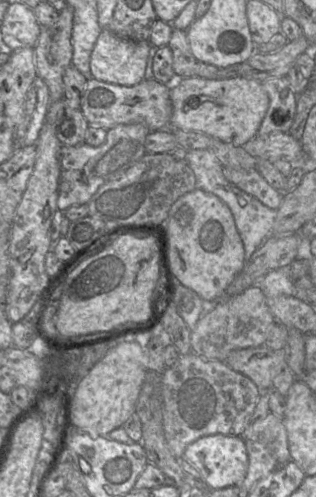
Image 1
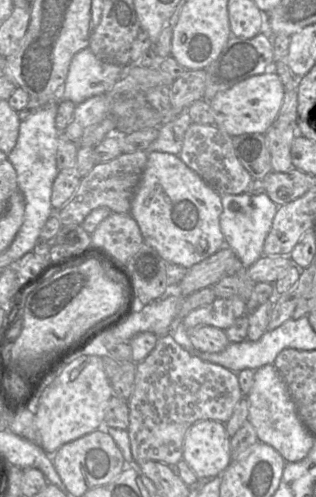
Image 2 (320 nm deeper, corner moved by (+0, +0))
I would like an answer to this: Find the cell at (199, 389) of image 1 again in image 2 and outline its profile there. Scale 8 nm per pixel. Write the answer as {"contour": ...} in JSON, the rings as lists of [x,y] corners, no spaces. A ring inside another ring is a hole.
{"contour":[[[170,334],[157,337],[154,349],[136,364],[134,388],[127,401],[127,432],[135,463],[157,461],[174,465],[182,459],[184,437],[190,426],[201,420],[225,424],[244,396],[237,373],[192,355]]]}

